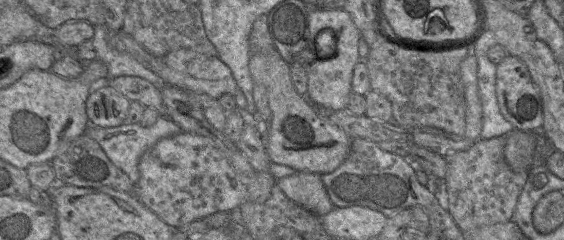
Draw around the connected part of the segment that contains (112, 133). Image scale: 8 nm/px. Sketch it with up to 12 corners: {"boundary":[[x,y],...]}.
{"boundary":[[166,116],[100,127],[84,134],[128,177],[139,180],[141,157],[163,138],[182,132]]}

